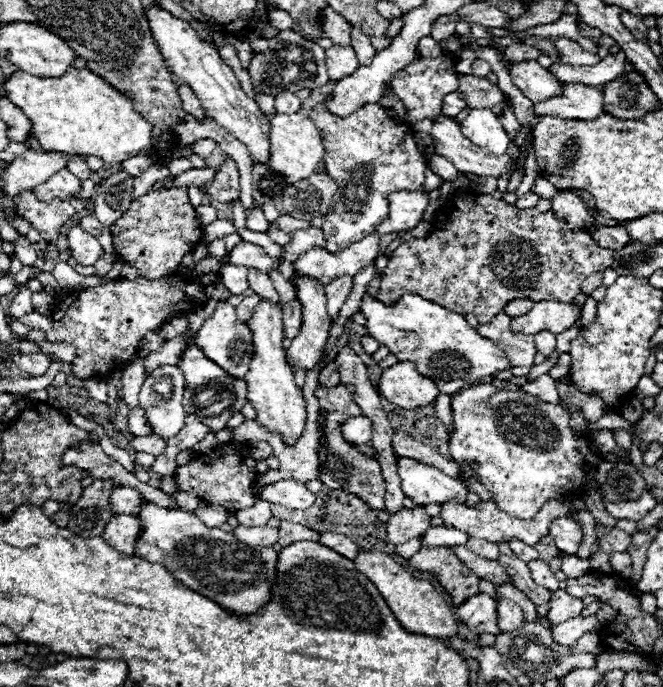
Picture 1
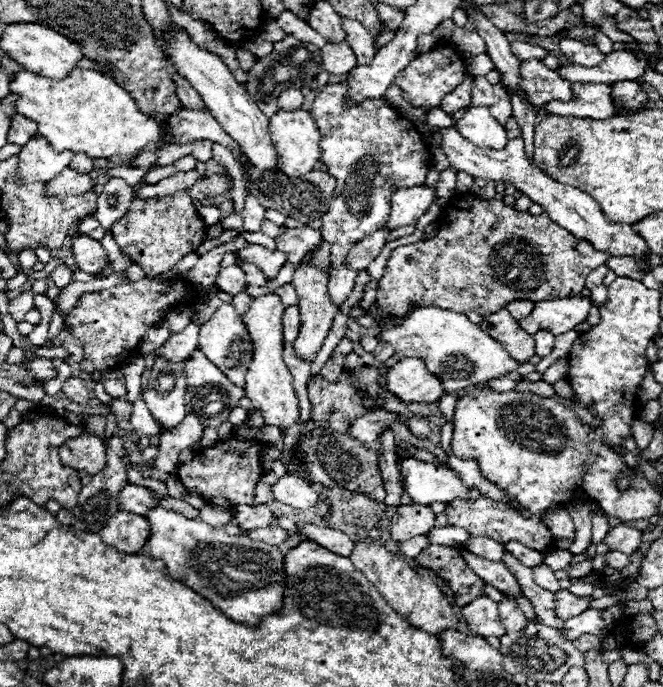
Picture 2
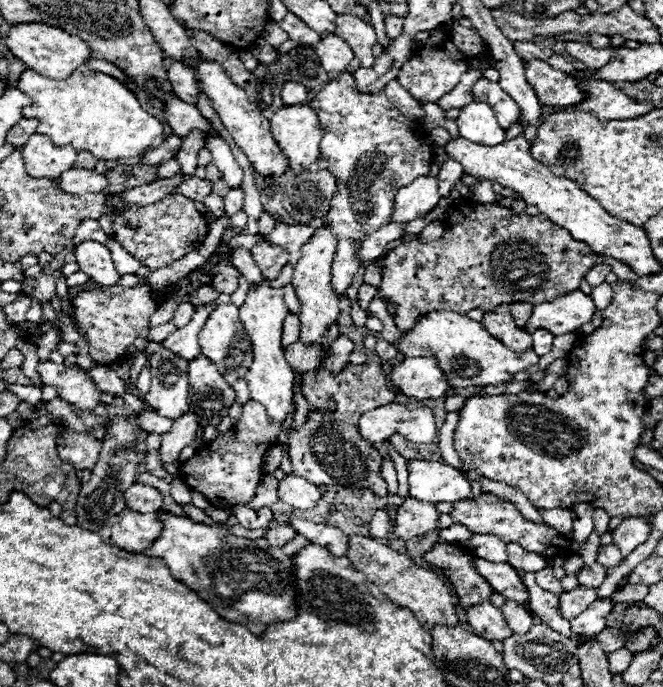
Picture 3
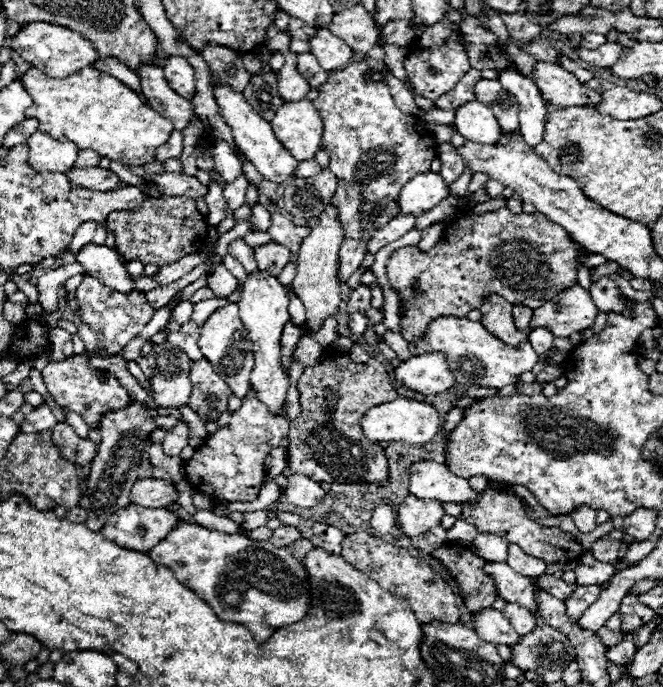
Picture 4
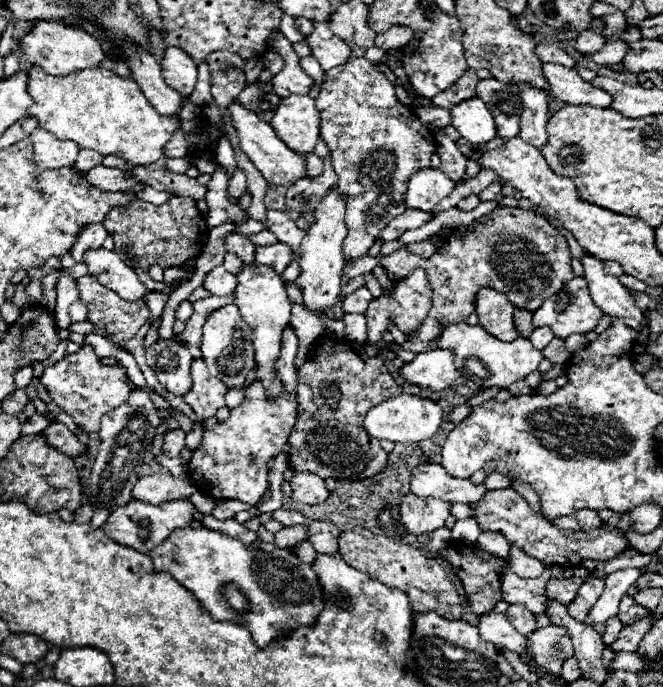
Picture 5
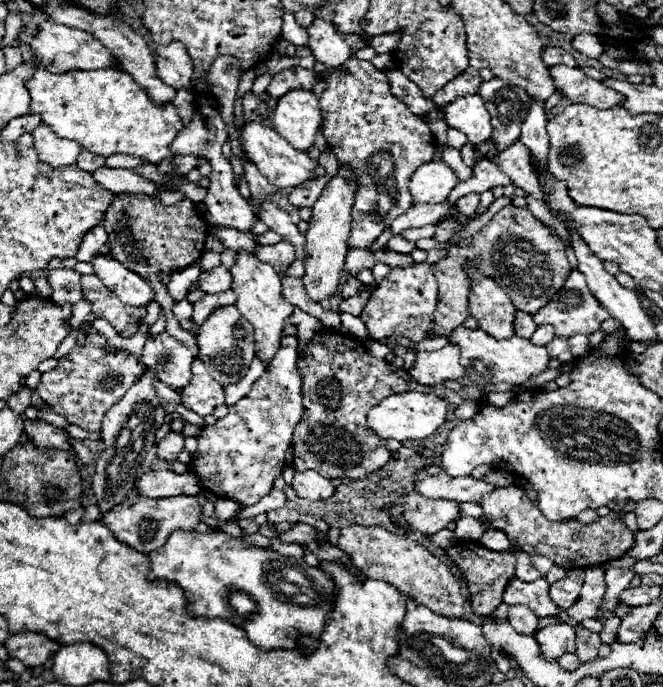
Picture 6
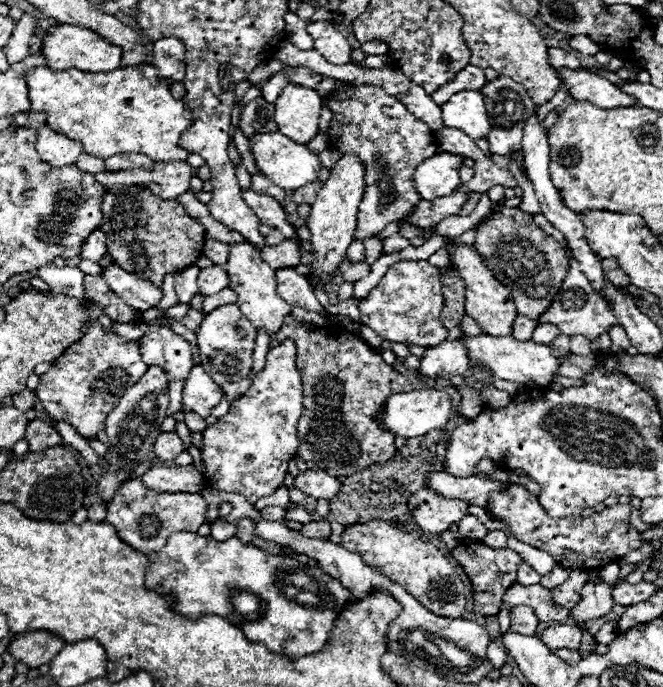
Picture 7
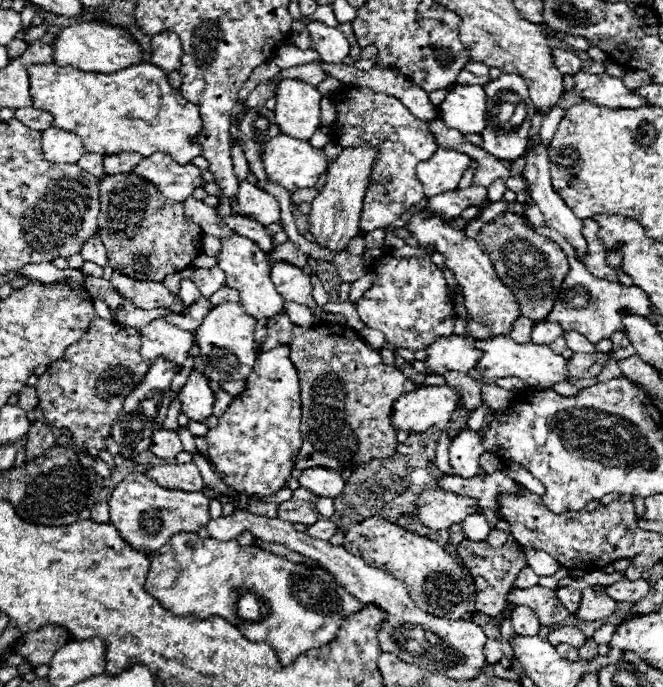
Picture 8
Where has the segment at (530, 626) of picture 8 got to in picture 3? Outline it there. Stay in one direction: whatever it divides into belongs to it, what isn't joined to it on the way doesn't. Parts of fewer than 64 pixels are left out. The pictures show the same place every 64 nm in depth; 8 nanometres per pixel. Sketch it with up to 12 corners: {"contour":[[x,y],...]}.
{"contour":[[506,600],[500,612],[516,634],[526,634],[534,618],[514,600]]}

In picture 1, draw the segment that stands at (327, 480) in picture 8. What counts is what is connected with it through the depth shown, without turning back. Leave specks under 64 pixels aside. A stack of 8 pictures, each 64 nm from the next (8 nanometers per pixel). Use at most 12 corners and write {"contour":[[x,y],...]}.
{"contour":[[296,480],[262,488],[262,500],[288,510],[310,508],[316,496]]}

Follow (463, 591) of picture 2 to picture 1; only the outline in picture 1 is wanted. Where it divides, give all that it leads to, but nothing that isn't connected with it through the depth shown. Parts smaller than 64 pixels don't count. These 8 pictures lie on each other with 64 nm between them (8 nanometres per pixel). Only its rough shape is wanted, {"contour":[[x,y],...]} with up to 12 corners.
{"contour":[[422,546],[408,566],[430,572],[454,606],[478,592],[478,576],[452,548]]}

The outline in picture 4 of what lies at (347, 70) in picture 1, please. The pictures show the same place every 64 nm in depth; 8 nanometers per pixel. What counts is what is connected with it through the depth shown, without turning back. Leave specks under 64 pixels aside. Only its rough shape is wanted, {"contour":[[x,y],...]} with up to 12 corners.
{"contour":[[328,28],[310,40],[326,72],[346,68],[352,48]]}

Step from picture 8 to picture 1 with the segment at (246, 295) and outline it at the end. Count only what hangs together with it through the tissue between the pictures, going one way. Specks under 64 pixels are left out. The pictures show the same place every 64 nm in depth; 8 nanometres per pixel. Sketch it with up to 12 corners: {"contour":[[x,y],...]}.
{"contour":[[260,302],[248,320],[246,374],[256,422],[292,446],[306,402],[284,358],[282,308]]}

